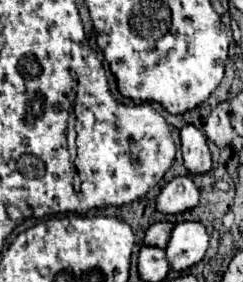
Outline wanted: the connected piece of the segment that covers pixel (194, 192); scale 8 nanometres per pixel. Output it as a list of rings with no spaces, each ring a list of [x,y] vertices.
[[[178,176],[168,182],[156,198],[156,208],[164,214],[182,214],[198,204],[198,188],[190,176]]]

